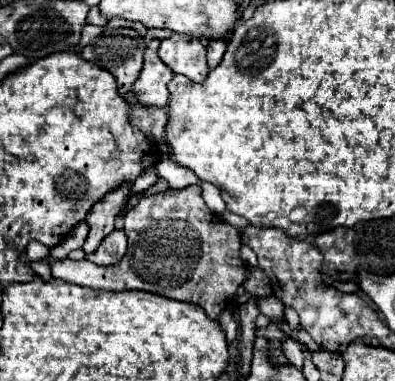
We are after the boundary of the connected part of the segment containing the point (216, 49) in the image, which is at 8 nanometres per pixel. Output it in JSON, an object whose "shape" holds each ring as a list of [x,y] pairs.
{"shape":[[[209,41],[207,43],[207,63],[209,63],[209,67],[211,69],[215,69],[219,63],[221,63],[221,57],[223,57],[223,53],[225,53],[225,47],[227,47],[227,43],[225,41]]]}

